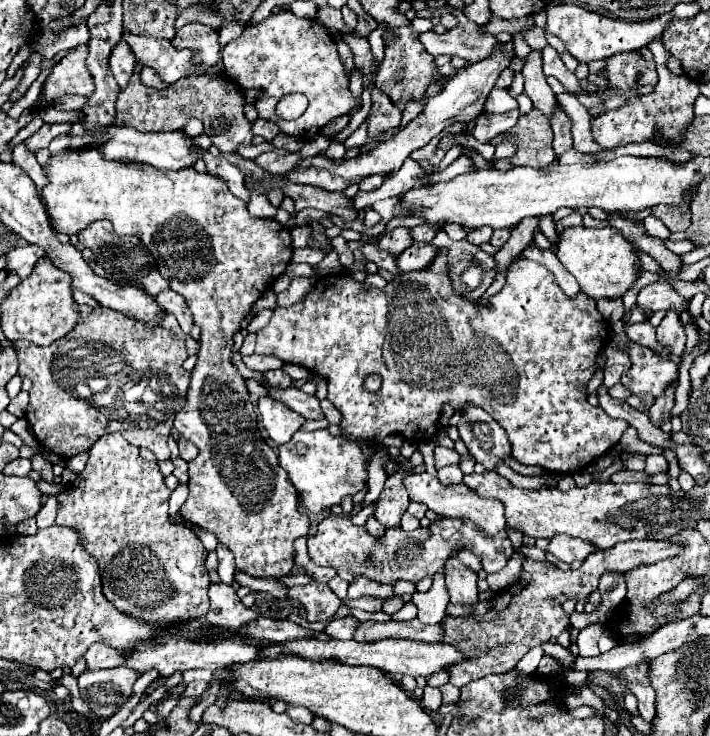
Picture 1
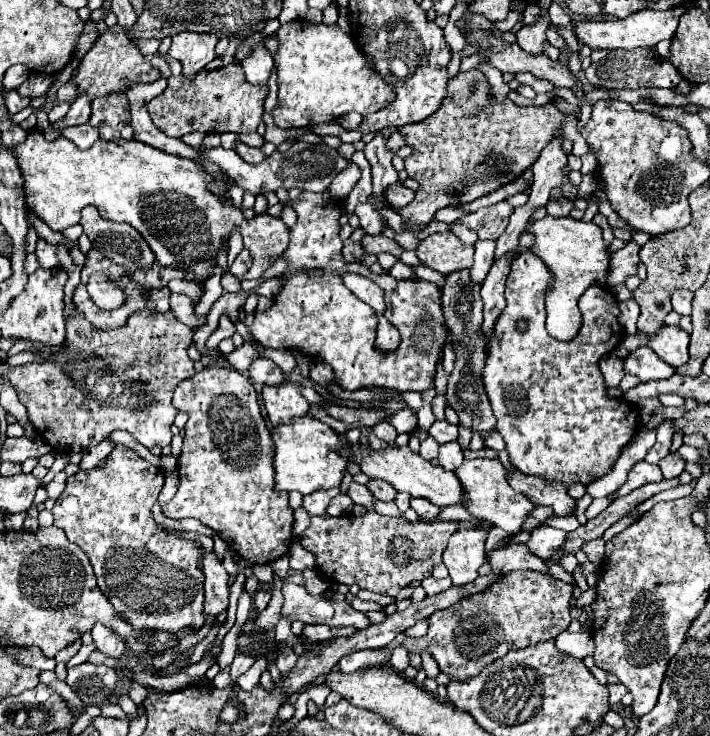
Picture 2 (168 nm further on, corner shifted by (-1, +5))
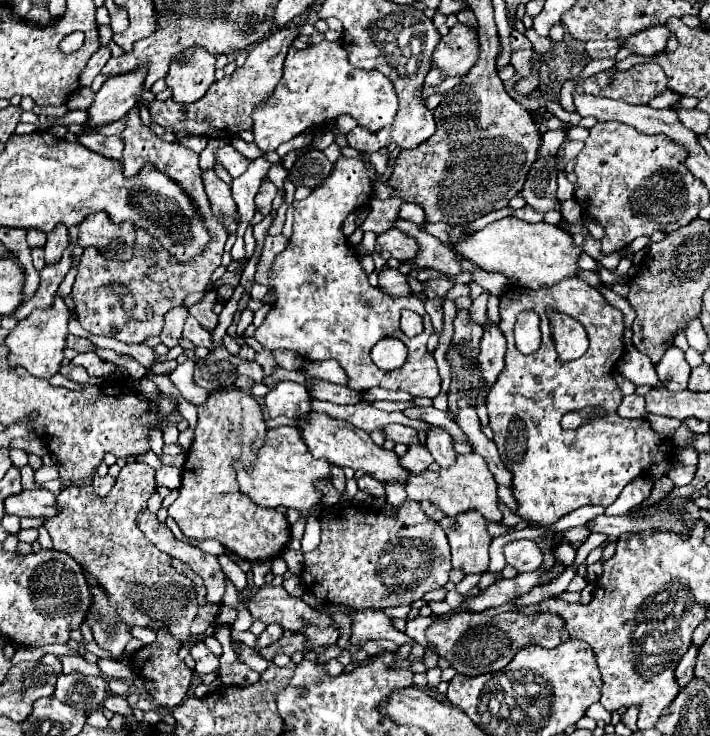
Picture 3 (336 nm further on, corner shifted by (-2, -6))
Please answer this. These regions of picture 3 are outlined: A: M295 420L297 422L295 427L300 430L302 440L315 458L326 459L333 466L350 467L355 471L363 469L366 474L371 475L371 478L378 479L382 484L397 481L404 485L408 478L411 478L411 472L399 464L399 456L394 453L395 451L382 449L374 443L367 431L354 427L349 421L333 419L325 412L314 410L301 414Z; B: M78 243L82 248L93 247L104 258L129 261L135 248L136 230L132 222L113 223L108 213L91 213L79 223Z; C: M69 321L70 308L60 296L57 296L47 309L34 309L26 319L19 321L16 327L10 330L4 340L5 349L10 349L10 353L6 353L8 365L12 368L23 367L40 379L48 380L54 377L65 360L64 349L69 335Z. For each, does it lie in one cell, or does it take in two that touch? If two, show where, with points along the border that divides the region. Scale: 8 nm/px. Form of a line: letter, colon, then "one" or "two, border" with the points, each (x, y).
A: one
B: one
C: one

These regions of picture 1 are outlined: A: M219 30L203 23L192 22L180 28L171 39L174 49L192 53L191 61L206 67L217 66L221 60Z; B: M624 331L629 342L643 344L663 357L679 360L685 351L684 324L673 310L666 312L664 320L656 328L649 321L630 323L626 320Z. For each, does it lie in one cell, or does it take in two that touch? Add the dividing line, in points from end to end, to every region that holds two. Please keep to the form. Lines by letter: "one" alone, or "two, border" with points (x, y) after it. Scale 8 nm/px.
A: one
B: two, border (655, 328), (655, 339), (669, 350), (672, 357)

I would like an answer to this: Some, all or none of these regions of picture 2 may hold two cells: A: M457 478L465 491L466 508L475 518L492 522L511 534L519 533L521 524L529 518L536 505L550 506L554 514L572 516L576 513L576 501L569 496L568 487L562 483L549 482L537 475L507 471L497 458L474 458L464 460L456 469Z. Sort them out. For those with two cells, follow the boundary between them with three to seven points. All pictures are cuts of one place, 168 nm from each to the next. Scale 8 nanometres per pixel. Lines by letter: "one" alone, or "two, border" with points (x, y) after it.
A: two, border (508, 471), (507, 482), (517, 491), (527, 495), (535, 505)

